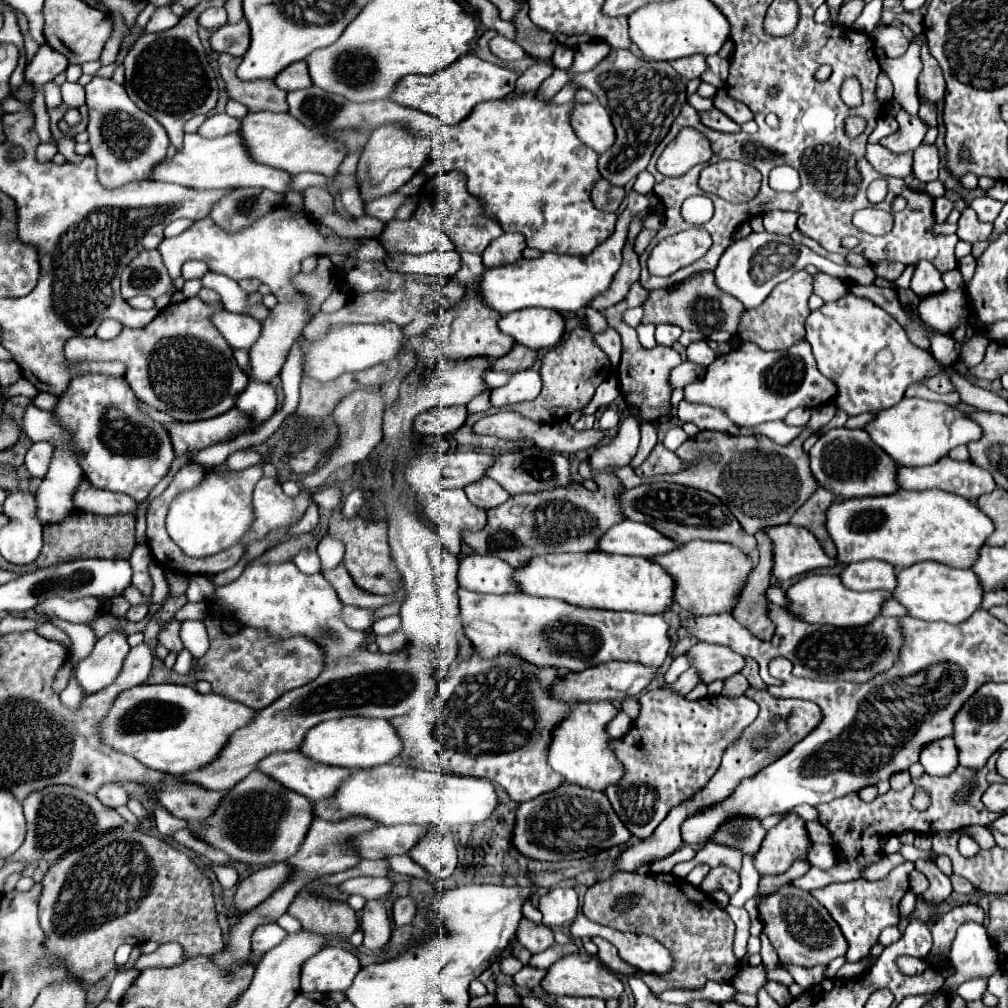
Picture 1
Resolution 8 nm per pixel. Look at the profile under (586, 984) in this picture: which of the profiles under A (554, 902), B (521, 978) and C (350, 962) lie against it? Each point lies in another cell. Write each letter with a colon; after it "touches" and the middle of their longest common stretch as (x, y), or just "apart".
A: apart
B: touches (543, 979)
C: apart

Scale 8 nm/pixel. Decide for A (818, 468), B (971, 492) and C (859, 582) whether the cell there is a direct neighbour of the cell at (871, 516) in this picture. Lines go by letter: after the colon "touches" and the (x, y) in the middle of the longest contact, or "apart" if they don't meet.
A: touches (872, 496)
B: touches (940, 489)
C: touches (875, 559)

